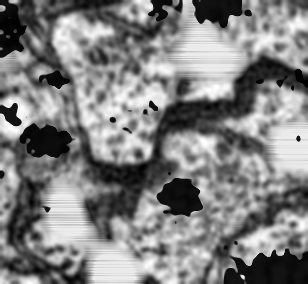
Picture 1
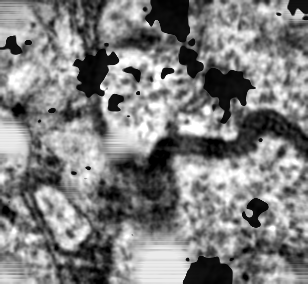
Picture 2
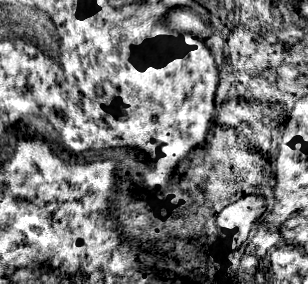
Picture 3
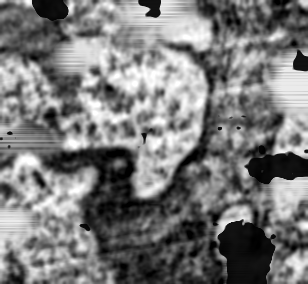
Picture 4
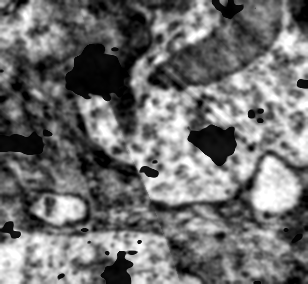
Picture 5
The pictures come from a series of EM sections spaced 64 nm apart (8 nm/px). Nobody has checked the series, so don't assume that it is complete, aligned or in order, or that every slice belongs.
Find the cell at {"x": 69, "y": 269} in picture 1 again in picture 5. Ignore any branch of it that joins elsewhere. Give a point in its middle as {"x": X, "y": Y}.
{"x": 62, "y": 210}

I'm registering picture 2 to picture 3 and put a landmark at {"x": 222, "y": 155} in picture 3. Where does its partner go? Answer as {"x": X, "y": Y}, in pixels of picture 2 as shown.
{"x": 90, "y": 161}

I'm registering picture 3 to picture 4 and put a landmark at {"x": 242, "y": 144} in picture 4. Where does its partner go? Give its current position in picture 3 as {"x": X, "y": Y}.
{"x": 248, "y": 146}

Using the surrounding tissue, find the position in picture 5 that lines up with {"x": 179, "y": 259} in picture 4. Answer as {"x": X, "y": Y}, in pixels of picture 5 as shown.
{"x": 41, "y": 167}

